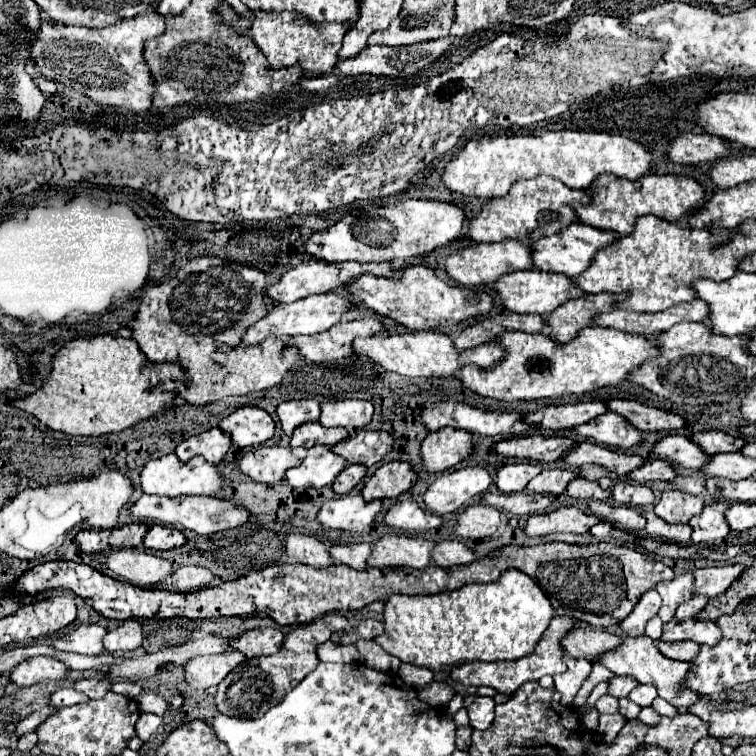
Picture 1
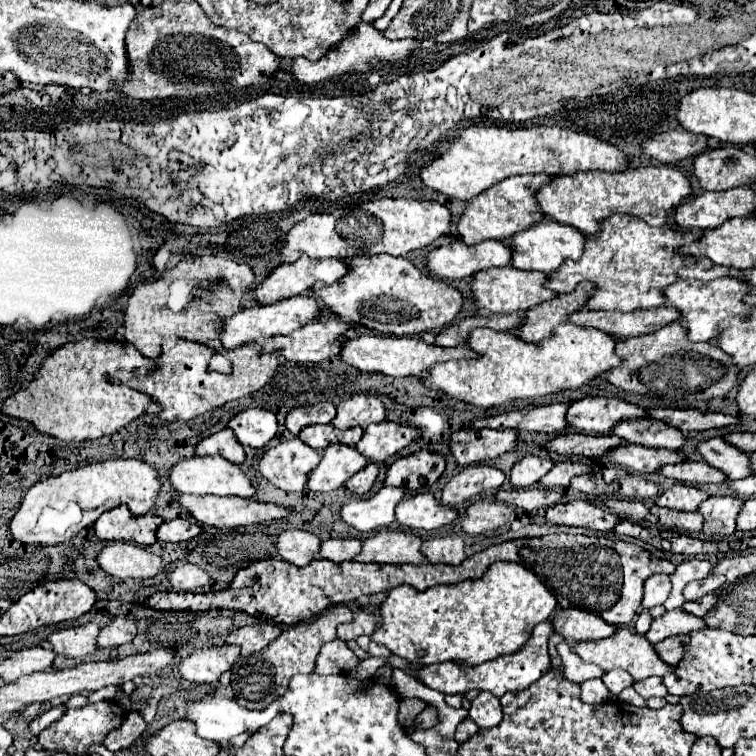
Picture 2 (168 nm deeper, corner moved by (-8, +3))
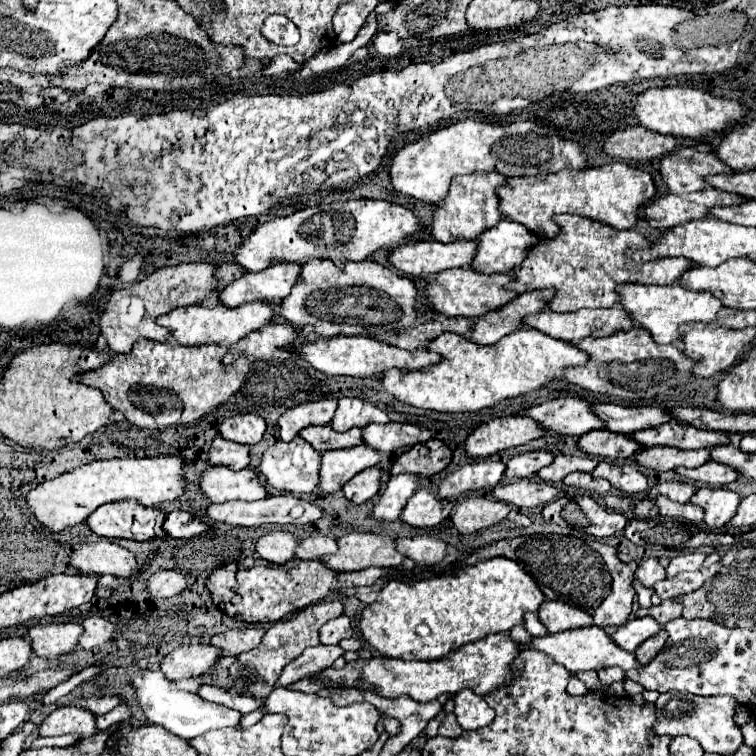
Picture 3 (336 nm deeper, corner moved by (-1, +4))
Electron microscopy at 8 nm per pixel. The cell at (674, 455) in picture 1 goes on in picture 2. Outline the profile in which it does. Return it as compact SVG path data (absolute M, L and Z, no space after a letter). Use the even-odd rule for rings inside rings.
M710 439L698 443L698 451L704 457L704 461L722 473L726 473L728 479L744 479L752 475L750 471L750 455L736 449L724 439Z

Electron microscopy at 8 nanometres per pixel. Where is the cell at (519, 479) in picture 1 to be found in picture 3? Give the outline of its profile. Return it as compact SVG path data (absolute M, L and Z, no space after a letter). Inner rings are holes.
M539 450L539 452L525 452L519 456L513 456L507 462L505 476L509 480L521 480L521 478L533 478L541 468L549 466L553 462L553 454Z

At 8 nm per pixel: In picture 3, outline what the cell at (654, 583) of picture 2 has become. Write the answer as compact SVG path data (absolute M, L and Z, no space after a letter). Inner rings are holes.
M643 558L639 560L639 568L635 576L645 588L653 588L659 580L665 580L665 568L659 564L657 558Z

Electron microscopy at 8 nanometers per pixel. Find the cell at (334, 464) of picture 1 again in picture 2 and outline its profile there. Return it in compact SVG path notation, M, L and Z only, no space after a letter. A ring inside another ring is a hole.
M342 443L328 445L322 455L320 465L310 473L308 489L310 491L336 491L366 465L368 465L368 459L362 453L358 453L356 447L342 445Z

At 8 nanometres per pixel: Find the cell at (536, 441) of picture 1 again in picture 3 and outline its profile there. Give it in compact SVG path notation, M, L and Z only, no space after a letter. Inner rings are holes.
M593 430L577 438L577 448L583 454L595 458L619 460L619 458L633 456L637 450L641 450L641 444L635 444L635 440L629 440L629 436L621 436L607 430Z

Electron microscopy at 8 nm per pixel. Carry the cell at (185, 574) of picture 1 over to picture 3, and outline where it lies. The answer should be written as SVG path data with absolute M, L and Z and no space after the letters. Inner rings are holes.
M159 570L149 578L149 594L153 598L169 598L181 594L187 586L187 578L181 570Z

